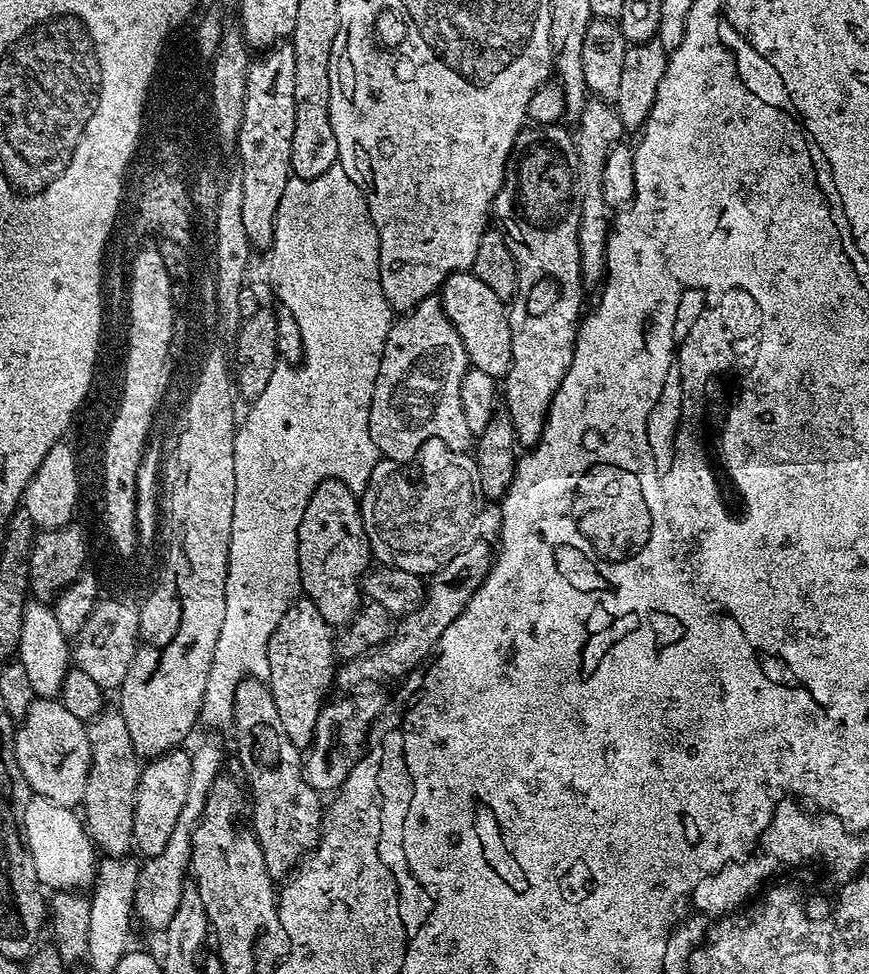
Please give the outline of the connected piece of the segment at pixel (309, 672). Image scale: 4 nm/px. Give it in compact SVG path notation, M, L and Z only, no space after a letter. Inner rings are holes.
M297 598L282 615L282 620L269 640L269 674L266 683L272 692L274 707L278 710L282 726L286 729L286 735L290 738L290 742L294 742L294 746L301 750L307 749L311 745L318 726L320 711L324 709L325 703L329 699L328 691L334 688L338 671L338 648L334 643L334 636L332 640L332 632L334 632L333 625L328 624L326 618L322 618L318 606L314 606L312 600Z

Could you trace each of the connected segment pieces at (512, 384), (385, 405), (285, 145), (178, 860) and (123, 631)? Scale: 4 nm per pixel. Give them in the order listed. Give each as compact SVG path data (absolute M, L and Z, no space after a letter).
M559 123L521 128L508 161L504 163L502 186L492 199L491 215L495 223L496 220L500 223L497 224L499 231L503 232L504 241L516 263L516 293L507 305L512 365L502 380L502 400L510 414L517 445L520 446L534 446L544 436L544 424L548 421L552 399L574 358L576 333L582 319L580 307L584 304L586 291L578 246L584 187L576 138L564 127L563 123Z
M433 294L418 302L415 308L393 323L382 350L370 406L370 438L374 438L374 446L380 449L383 459L407 462L427 440L446 442L446 446L455 452L468 452L473 447L474 437L470 426L466 426L460 397L460 383L469 367L464 339L446 318L439 295Z
M281 42L265 51L248 65L246 102L242 110L242 126L236 138L235 147L240 148L240 160L244 165L238 168L242 184L242 223L251 247L258 250L271 249L274 238L274 222L278 214L278 202L282 202L282 190L290 179L290 150L294 142L294 50L291 43Z
M212 740L200 741L195 750L191 751L191 774L189 789L186 790L186 803L182 806L182 811L178 814L177 825L170 834L170 839L166 842L166 847L162 853L152 857L147 857L140 867L139 880L135 890L135 906L133 911L140 919L146 922L157 932L163 931L178 910L182 894L186 887L188 873L192 863L192 840L193 834L204 816L205 804L208 801L208 792L216 777L221 773L222 758L220 748Z
M101 599L92 609L90 618L86 618L86 626L74 638L74 647L70 656L75 667L86 670L86 675L94 678L98 686L105 690L119 689L126 678L126 670L130 670L130 662L136 656L136 646L140 639L140 609L120 600Z

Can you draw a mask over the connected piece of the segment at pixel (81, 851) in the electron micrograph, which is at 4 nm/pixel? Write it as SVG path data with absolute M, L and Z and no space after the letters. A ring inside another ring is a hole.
M33 794L24 811L22 827L28 849L34 858L36 877L45 889L84 890L95 881L98 852L83 819L73 809Z

